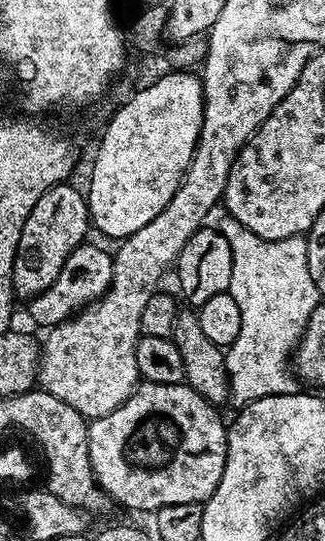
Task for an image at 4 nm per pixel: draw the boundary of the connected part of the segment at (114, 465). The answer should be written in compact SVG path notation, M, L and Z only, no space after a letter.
M186 382L182 384L149 384L140 383L136 387L132 396L117 410L113 410L104 416L94 417L87 426L87 449L89 450L89 462L91 463L91 472L99 487L111 497L116 505L124 504L127 508L132 508L135 512L147 512L153 514L163 504L176 504L177 502L193 502L194 504L203 504L217 490L217 482L221 482L221 474L225 470L225 458L227 457L227 429L228 425L223 424L219 417L220 409L201 398L197 390L193 390Z

